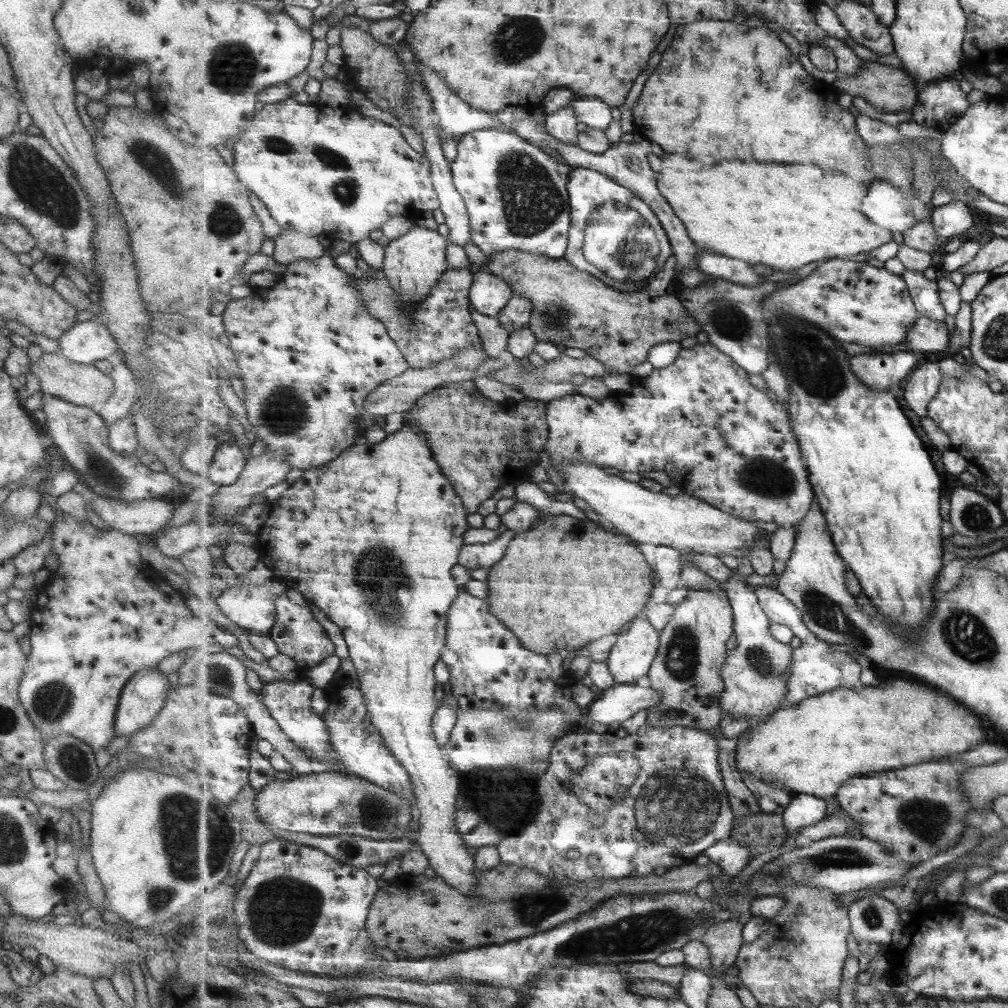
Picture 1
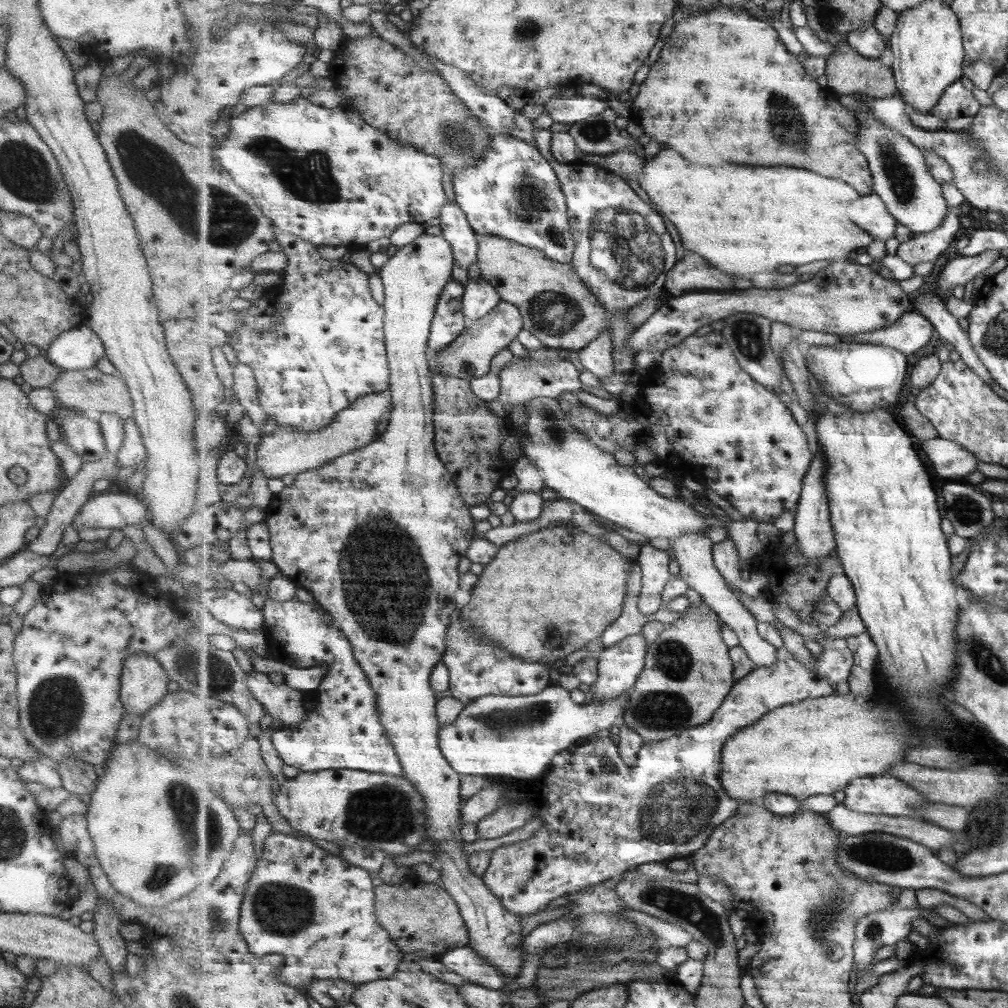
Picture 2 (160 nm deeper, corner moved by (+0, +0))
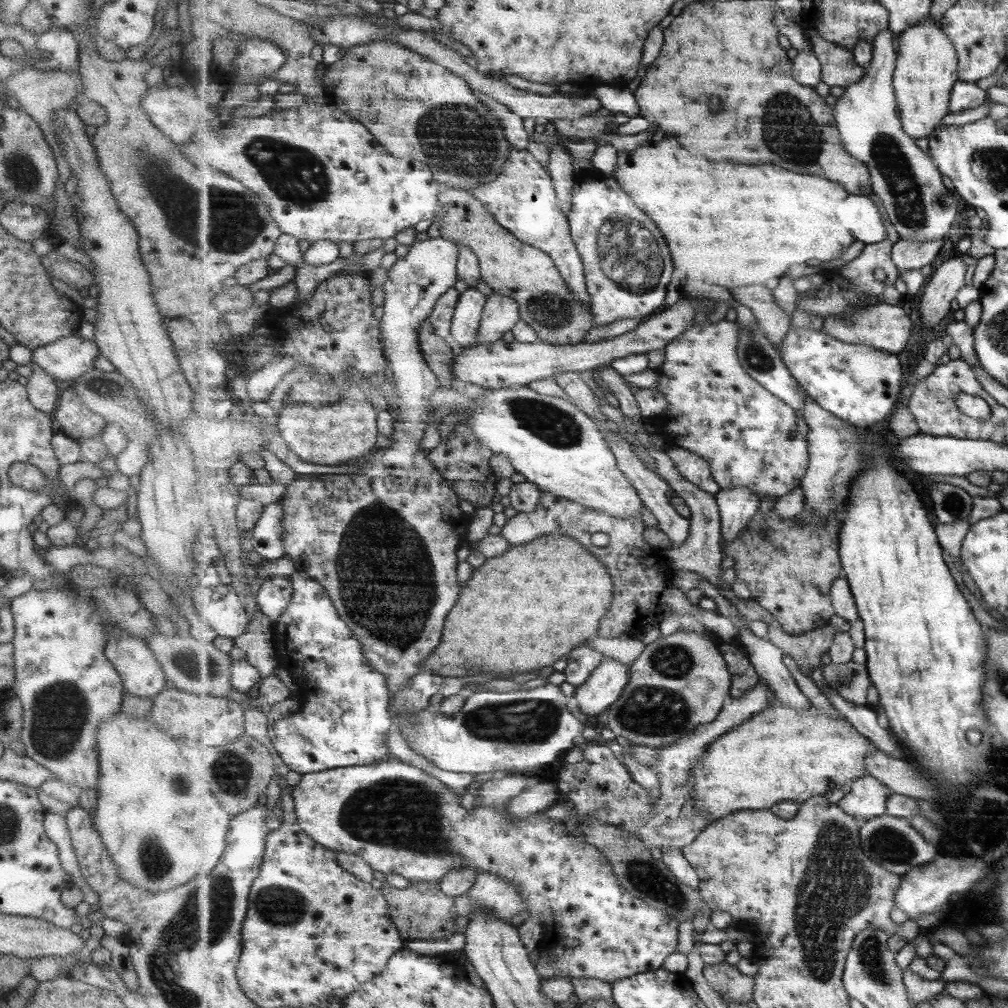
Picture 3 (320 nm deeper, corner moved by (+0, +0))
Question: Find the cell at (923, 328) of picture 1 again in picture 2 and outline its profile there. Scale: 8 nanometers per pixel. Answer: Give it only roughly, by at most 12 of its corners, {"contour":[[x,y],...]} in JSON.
{"contour":[[906,312],[897,324],[859,335],[847,343],[895,348],[911,357],[933,338],[933,324]]}

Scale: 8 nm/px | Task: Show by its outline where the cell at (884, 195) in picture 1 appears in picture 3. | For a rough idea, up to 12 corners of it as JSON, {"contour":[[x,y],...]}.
{"contour":[[851,194],[839,221],[865,245],[892,237],[871,198]]}

